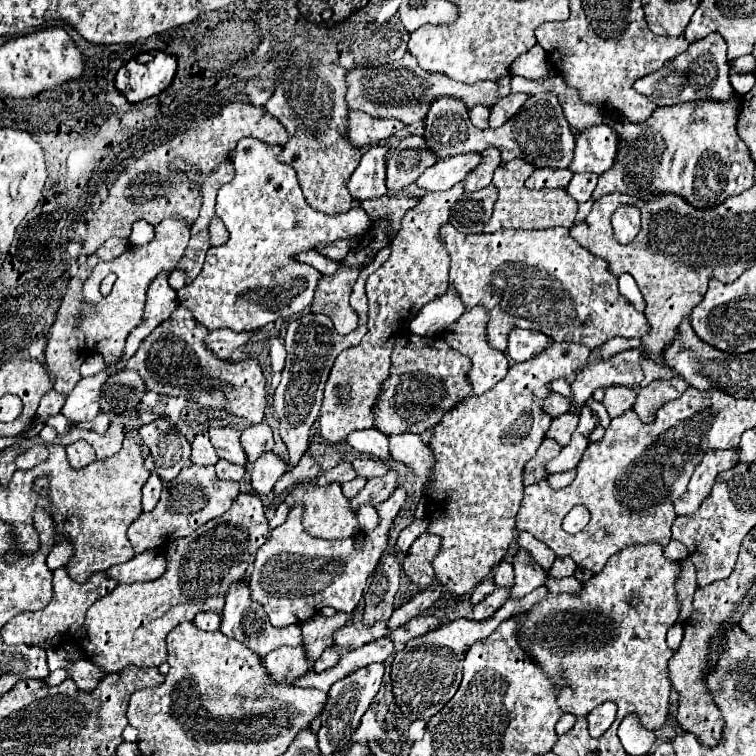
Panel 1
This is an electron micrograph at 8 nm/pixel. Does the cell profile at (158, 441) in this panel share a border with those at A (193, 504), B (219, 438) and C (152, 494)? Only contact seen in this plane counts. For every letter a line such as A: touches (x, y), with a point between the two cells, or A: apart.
A: touches (176, 475)
B: apart
C: touches (159, 476)

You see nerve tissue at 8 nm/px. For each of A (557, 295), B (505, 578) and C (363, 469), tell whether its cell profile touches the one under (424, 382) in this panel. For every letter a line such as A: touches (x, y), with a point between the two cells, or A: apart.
A: apart
B: apart
C: apart

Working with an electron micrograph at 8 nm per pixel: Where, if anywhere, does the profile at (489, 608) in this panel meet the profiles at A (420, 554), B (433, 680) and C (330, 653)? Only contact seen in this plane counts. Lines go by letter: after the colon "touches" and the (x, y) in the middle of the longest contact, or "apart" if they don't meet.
A: apart
B: touches (493, 614)
C: apart

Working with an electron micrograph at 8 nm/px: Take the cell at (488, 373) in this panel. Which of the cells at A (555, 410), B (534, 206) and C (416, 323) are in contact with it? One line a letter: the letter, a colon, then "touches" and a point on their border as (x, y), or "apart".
A: apart
B: apart
C: touches (454, 321)

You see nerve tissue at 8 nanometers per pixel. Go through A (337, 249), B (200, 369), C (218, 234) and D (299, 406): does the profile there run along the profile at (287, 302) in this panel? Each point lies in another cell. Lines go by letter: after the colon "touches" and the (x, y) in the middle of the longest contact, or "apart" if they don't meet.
A: touches (331, 243)
B: touches (194, 317)
C: touches (225, 227)
D: touches (296, 315)

